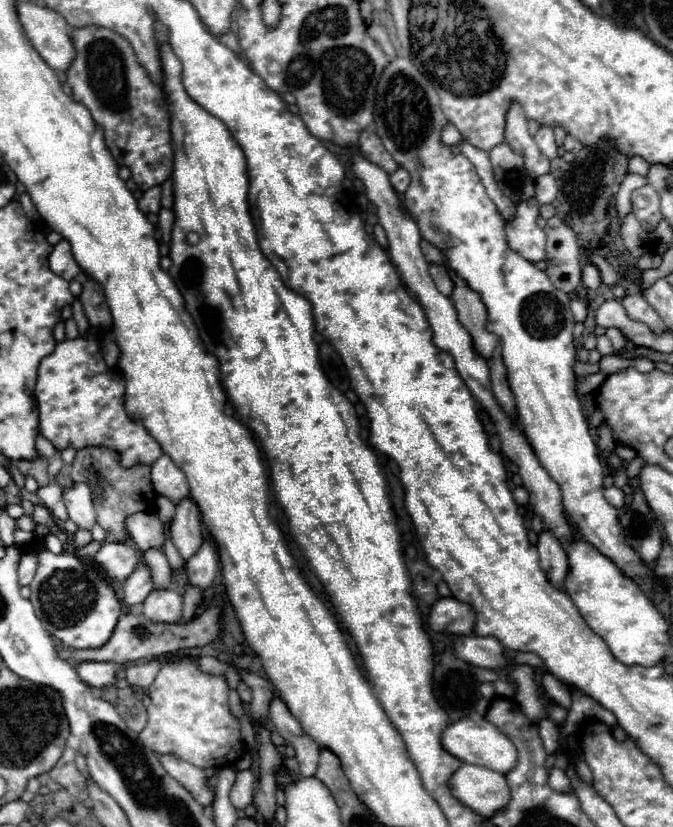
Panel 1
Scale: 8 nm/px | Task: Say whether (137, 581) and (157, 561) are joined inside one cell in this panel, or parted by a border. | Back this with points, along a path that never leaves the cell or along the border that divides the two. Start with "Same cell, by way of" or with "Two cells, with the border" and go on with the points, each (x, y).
Two cells, with the border (142, 561), (147, 562), (149, 564), (149, 567), (151, 568), (152, 578), (154, 579), (156, 588)

